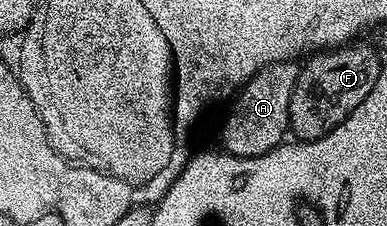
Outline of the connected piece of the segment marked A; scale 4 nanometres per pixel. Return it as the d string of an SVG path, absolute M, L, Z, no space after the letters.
M293 62L268 64L246 80L245 85L232 97L233 105L221 124L221 144L233 156L251 158L267 154L286 139L289 132L289 107L291 90L295 90L298 65Z

